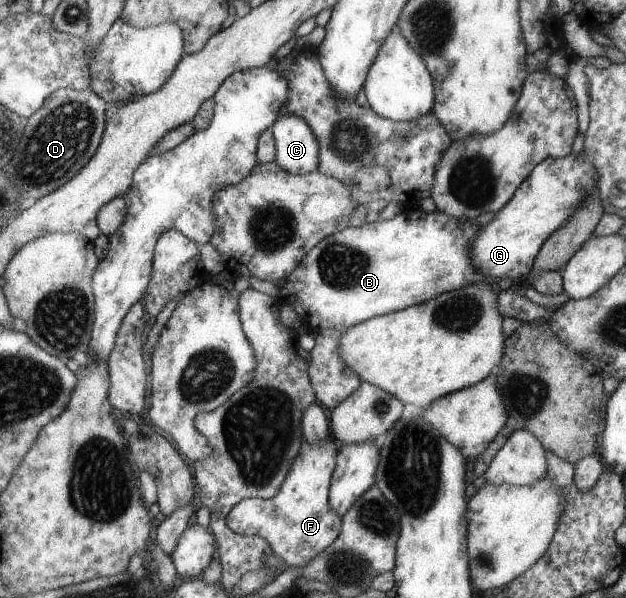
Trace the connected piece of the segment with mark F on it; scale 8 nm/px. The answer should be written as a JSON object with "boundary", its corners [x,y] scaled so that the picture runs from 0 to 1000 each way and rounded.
{"boundary":[[[526,731],[510,746],[487,747],[479,756],[465,779],[463,791],[450,811],[450,818],[436,834],[387,834],[382,844],[374,844],[372,851],[363,860],[363,880],[377,893],[387,896],[417,896],[431,911],[433,925],[444,928],[458,941],[457,950],[466,945],[487,945],[497,935],[506,931],[513,923],[519,923],[545,891],[546,865],[526,848],[524,828],[530,791],[537,779],[537,758],[542,741],[532,731]]]}

